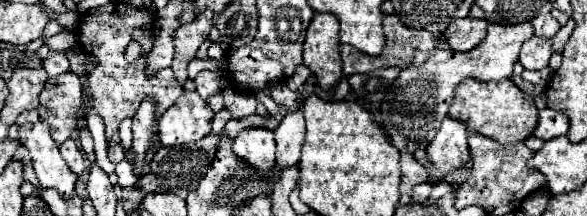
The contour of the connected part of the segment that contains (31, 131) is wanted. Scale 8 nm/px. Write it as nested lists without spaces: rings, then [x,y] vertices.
[[[39,120],[19,126],[19,142],[29,150],[35,174],[43,188],[55,188],[65,200],[75,190],[77,176],[67,168],[67,162],[59,154],[59,146],[49,134],[49,124]]]

